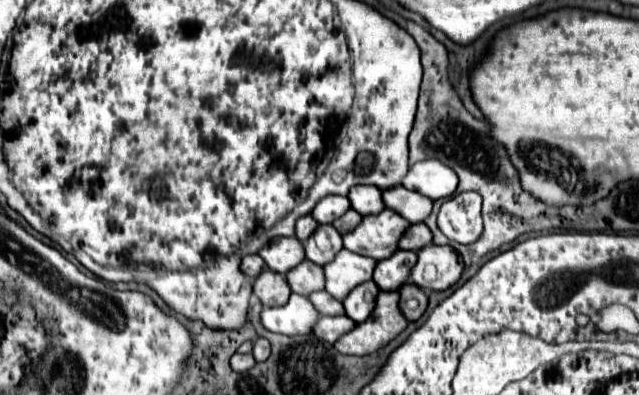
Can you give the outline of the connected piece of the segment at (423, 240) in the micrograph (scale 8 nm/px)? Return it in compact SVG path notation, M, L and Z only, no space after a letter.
M411 224L399 240L401 250L413 250L413 252L427 244L431 244L431 232L425 224Z

